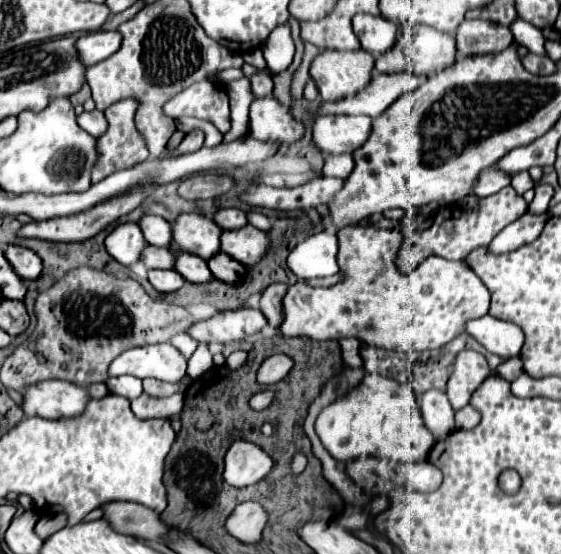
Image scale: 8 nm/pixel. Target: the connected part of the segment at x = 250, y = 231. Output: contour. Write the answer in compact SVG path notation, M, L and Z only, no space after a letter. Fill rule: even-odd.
M252 225L234 229L234 231L224 231L220 237L220 243L222 243L220 247L226 255L230 255L232 259L236 259L248 267L260 263L272 245L270 237Z

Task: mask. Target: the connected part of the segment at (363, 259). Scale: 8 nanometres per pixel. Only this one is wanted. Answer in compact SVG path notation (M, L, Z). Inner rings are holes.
M348 225L338 231L340 251L338 265L340 271L346 273L344 281L332 287L312 287L308 283L296 283L288 287L284 297L284 321L280 325L280 333L286 337L306 335L310 339L326 341L326 339L344 339L356 337L366 345L376 345L392 351L424 351L438 349L446 345L450 339L464 331L464 323L488 314L490 291L478 279L478 275L464 261L448 261L444 257L430 255L426 257L414 273L406 275L396 265L396 251L400 251L400 243L404 243L404 233L400 229L378 229L374 225ZM352 273L354 285L360 293L364 293L364 303L352 305Z

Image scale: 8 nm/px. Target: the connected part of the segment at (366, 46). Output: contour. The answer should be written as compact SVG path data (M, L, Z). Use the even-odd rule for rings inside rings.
M356 15L352 19L354 33L362 43L362 49L372 55L384 55L396 45L396 39L400 37L400 27L384 17L372 17L372 15Z

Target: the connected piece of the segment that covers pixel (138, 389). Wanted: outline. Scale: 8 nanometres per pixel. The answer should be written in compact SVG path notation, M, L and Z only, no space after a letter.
M120 375L120 377L110 377L108 379L108 389L116 395L122 395L126 399L136 399L140 397L144 391L142 391L142 379L138 377L132 377L132 375Z

